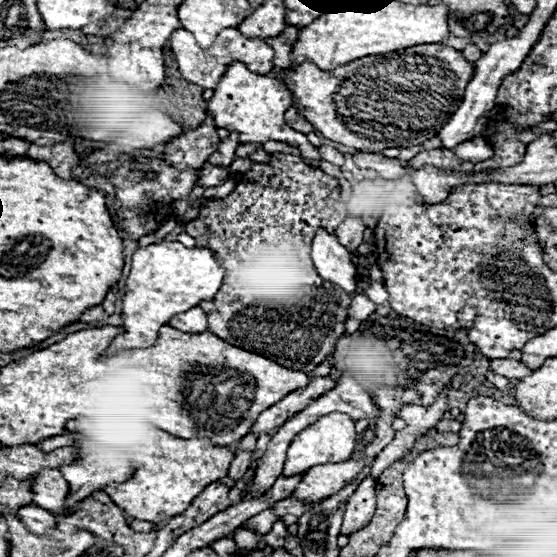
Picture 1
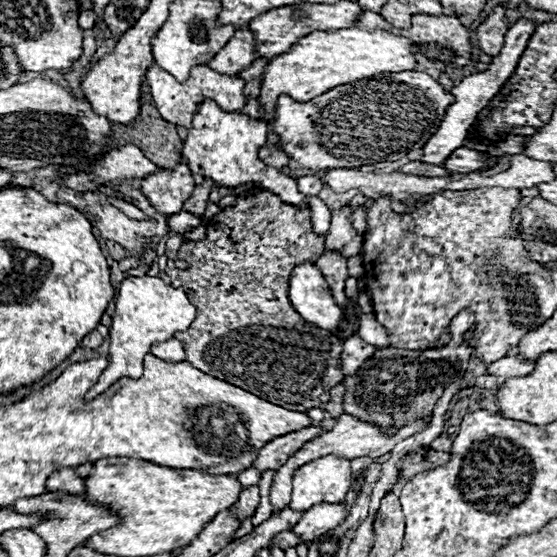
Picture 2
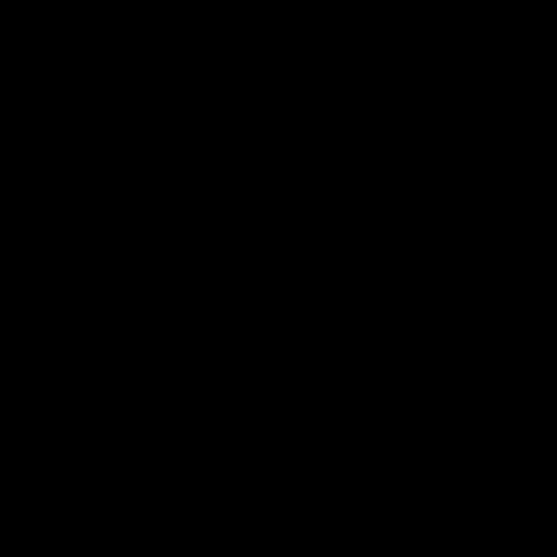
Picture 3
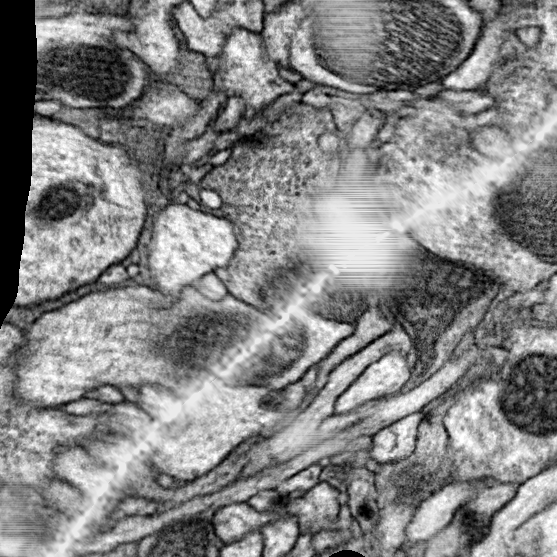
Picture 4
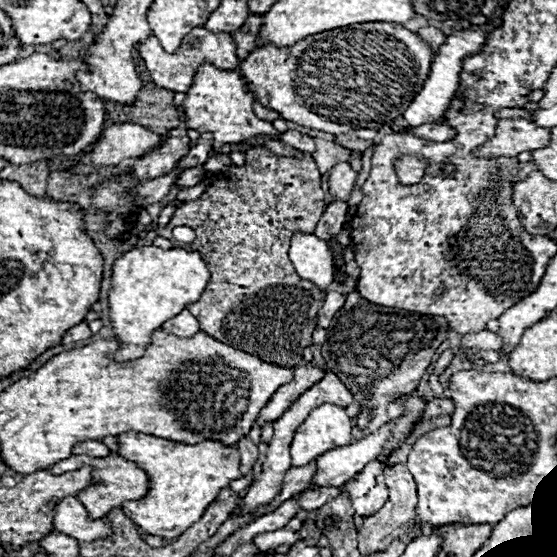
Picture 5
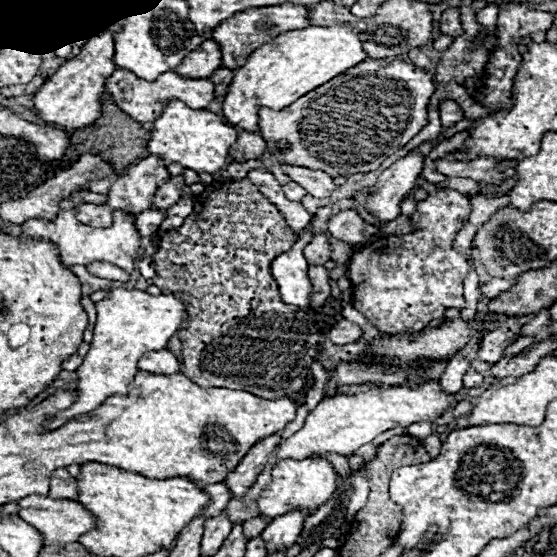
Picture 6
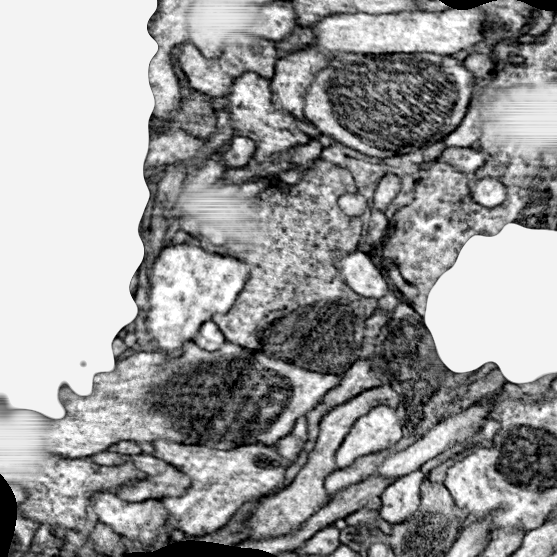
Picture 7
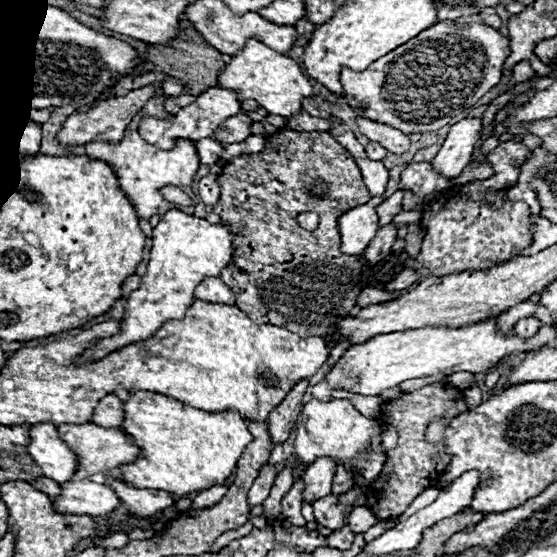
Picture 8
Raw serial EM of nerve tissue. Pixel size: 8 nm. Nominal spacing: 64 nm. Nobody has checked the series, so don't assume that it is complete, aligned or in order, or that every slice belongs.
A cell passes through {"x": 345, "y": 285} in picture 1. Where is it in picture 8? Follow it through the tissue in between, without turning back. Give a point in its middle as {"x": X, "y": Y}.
{"x": 358, "y": 225}

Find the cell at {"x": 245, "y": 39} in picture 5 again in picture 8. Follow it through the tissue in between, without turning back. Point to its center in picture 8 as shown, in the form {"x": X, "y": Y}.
{"x": 304, "y": 29}

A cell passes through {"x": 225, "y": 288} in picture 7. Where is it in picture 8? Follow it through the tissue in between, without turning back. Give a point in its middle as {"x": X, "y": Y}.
{"x": 185, "y": 248}

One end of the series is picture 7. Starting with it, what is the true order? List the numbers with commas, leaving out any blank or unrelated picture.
7, 4, 5, 1, 2, 6, 8

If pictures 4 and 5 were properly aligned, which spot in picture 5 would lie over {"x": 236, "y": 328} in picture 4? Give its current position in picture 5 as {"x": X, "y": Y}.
{"x": 204, "y": 365}

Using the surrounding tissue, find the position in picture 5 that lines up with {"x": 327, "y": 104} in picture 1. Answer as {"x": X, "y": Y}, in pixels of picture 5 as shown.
{"x": 291, "y": 88}

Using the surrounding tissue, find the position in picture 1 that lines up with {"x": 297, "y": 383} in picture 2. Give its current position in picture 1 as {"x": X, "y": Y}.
{"x": 307, "y": 339}

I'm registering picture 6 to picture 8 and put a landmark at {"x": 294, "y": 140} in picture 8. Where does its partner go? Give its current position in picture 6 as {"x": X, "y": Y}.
{"x": 216, "y": 191}

